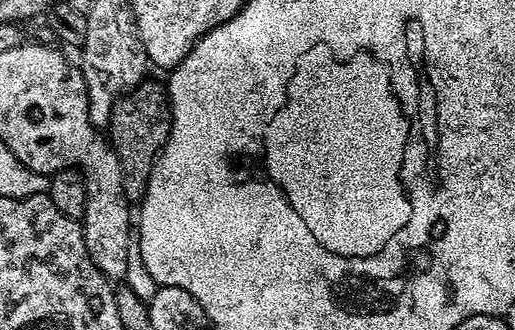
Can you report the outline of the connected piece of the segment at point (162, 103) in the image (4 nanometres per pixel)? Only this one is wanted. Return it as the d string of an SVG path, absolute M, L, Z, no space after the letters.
M146 79L128 93L118 97L113 105L107 126L107 137L111 142L111 148L117 152L125 198L130 203L140 202L144 197L153 165L157 162L161 148L167 143L172 126L173 106L169 104L169 95L162 82L160 85L157 81Z

